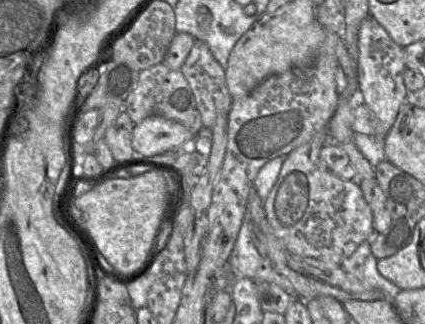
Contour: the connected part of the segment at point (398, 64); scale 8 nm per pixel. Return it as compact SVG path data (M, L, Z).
M368 16L360 25L358 34L358 88L359 100L377 117L381 134L372 136L384 140L391 129L401 106L407 102L408 90L404 84L404 48L394 42L388 32L372 17Z

